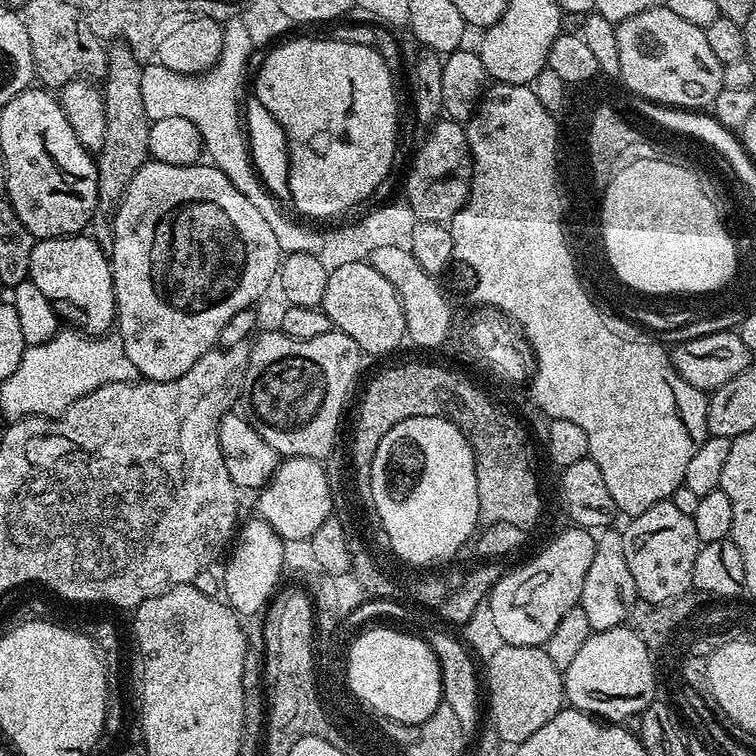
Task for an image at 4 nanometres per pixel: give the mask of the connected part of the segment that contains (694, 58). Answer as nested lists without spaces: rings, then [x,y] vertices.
[[[667,6],[642,10],[616,24],[619,79],[636,96],[676,109],[707,109],[718,98],[724,83],[724,65],[710,51],[706,34],[694,22],[685,22]]]

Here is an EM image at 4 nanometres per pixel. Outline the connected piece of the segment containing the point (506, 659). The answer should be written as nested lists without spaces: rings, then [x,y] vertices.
[[[503,643],[498,652],[486,660],[486,666],[486,712],[492,715],[491,727],[498,730],[505,745],[526,742],[534,730],[542,730],[542,726],[565,707],[562,670],[550,662],[550,654],[544,647]]]

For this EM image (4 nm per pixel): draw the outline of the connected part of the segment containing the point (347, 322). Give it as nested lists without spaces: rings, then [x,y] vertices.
[[[368,260],[347,263],[329,271],[326,294],[322,294],[322,307],[333,329],[354,338],[361,353],[384,356],[400,343],[405,343],[406,318],[400,296]]]

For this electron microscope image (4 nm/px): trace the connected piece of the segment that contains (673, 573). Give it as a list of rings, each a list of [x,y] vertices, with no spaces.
[[[667,499],[631,517],[627,523],[622,528],[622,554],[626,554],[637,597],[646,602],[670,602],[670,598],[685,595],[692,588],[694,558],[698,558],[701,546],[692,517],[682,514]]]

